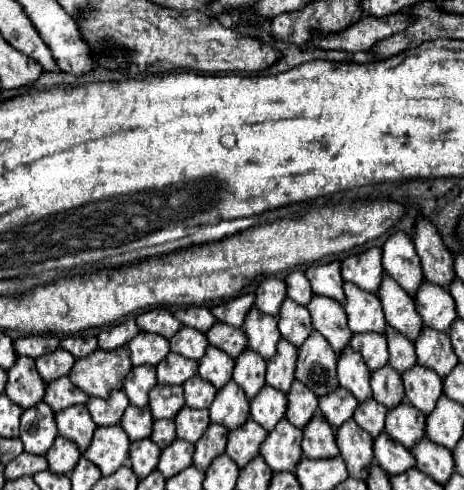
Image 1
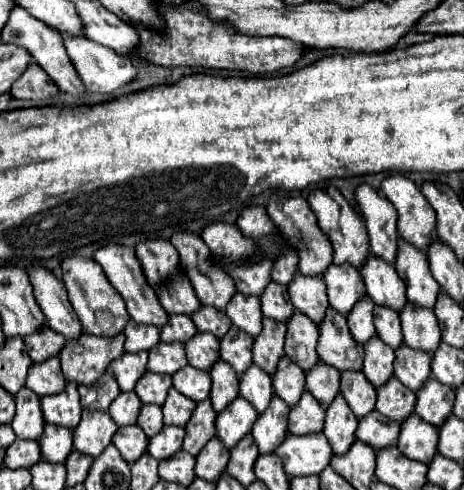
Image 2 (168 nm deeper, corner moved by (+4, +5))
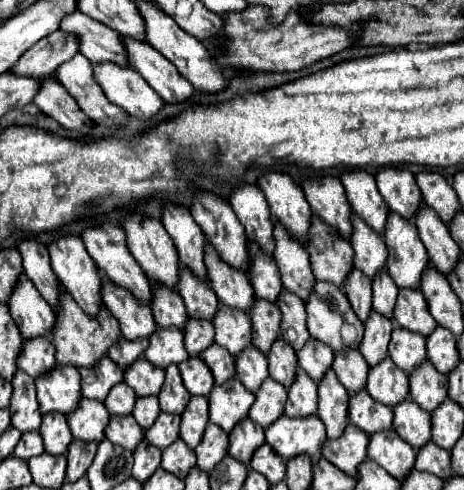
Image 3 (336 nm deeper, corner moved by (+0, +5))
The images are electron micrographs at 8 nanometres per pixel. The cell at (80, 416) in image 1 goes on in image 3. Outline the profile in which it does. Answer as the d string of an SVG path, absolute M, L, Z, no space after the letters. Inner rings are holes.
M54 367L48 375L36 379L40 411L68 415L78 407L80 393L80 373L76 367Z

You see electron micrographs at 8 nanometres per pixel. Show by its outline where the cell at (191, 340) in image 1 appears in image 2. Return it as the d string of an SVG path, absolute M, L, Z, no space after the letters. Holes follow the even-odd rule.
M168 315L168 323L160 329L160 337L166 343L170 343L170 341L186 343L196 333L198 333L198 329L194 327L194 323L188 315Z

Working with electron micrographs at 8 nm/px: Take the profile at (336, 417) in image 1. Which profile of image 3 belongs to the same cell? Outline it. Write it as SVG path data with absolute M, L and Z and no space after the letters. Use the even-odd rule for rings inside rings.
M310 339L296 355L298 355L298 367L316 383L322 375L326 375L334 359L334 351L316 339Z

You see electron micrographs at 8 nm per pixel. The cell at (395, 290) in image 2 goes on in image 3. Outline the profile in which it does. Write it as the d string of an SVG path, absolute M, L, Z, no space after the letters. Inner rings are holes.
M352 215L354 233L352 233L352 247L354 247L354 265L362 271L368 279L374 279L376 273L386 269L388 265L388 247L384 239L374 233L362 219Z

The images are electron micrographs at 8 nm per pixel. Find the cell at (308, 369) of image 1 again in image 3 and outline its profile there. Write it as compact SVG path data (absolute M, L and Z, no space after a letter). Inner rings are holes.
M282 291L282 295L278 297L278 307L282 311L282 327L280 327L282 339L290 343L294 351L300 351L300 347L304 347L304 343L310 339L304 301L288 291Z

